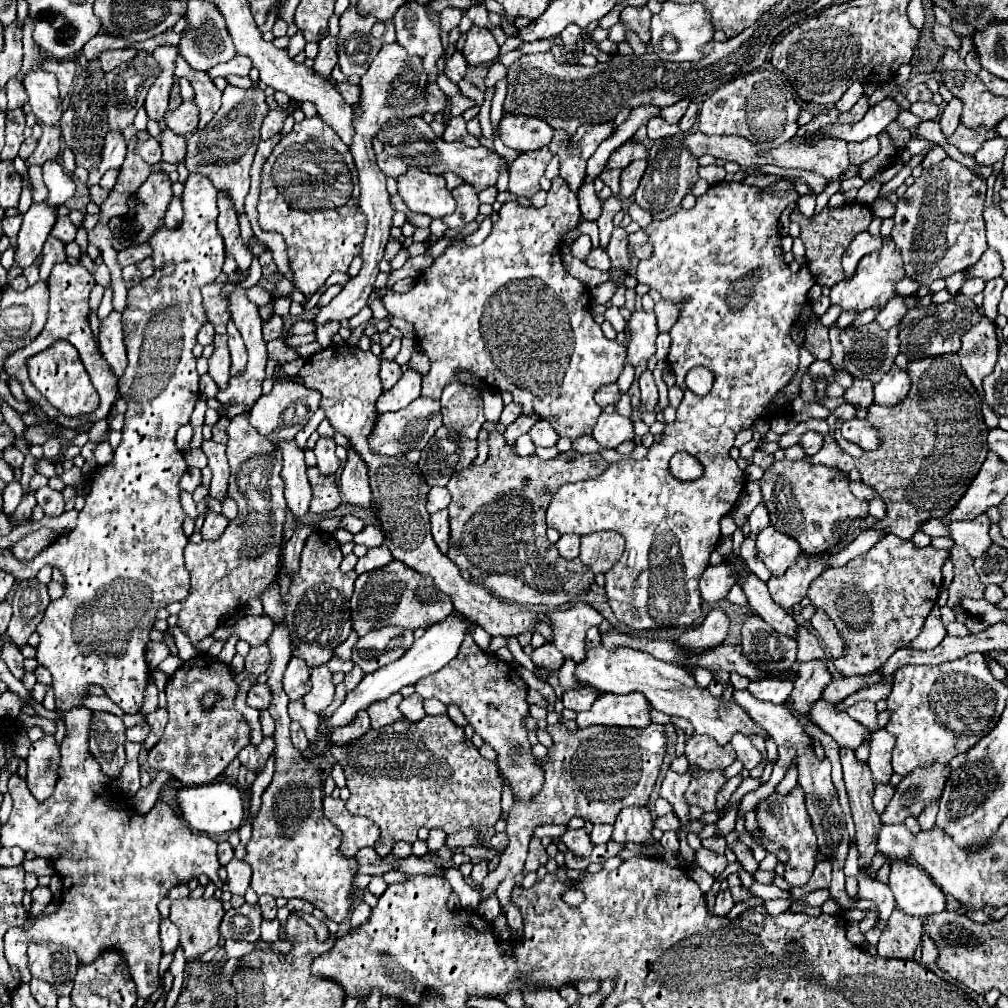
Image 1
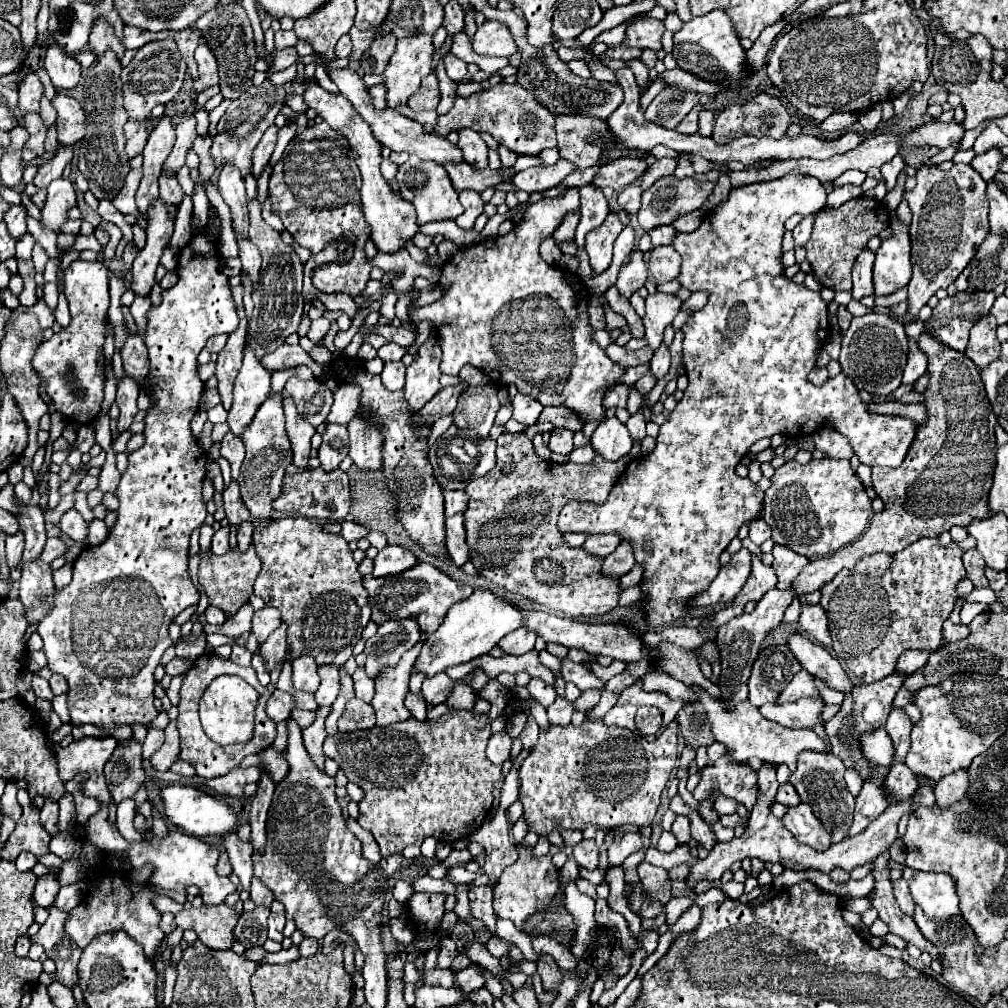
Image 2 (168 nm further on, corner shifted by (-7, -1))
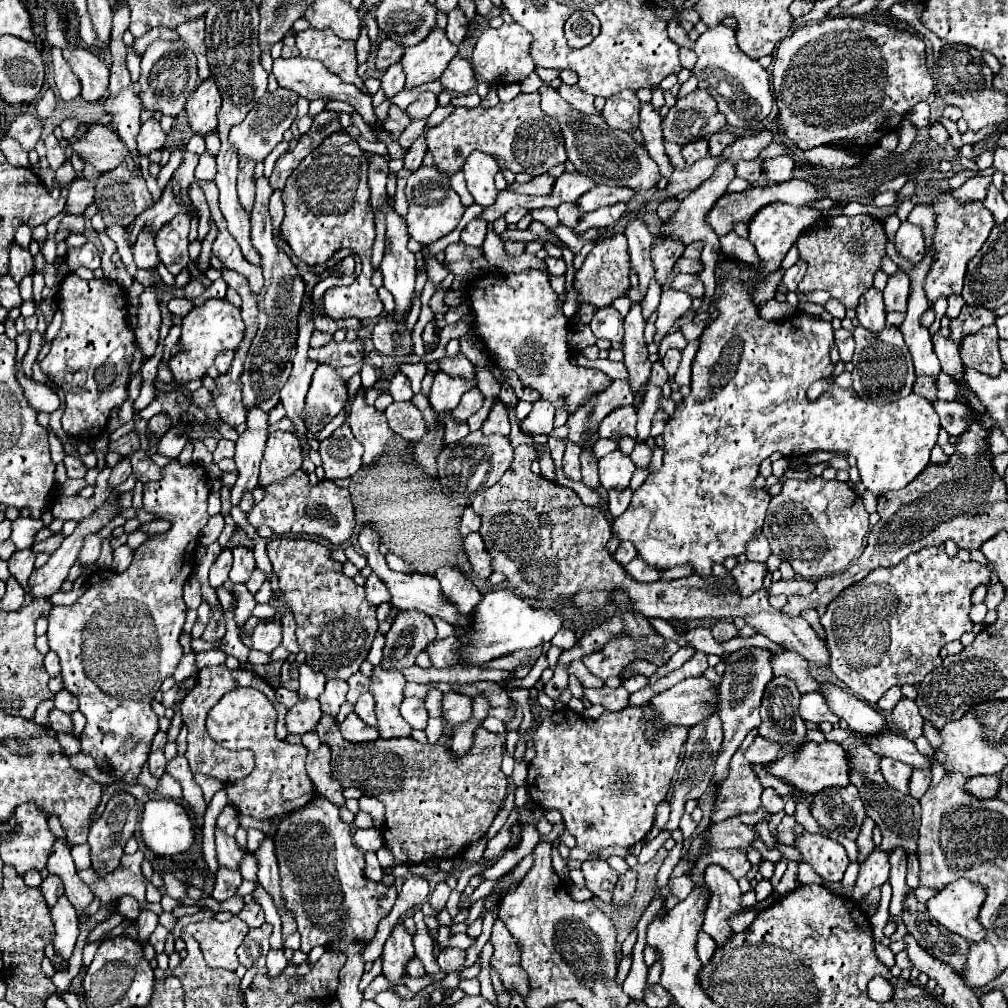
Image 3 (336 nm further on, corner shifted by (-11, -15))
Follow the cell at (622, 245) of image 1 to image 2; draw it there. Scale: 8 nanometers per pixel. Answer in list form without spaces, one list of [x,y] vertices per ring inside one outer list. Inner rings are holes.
[[[632,251],[630,261],[622,267],[618,275],[616,287],[624,299],[630,299],[630,295],[636,293],[644,285],[646,277],[648,277],[648,269],[646,269],[644,255],[640,251]]]

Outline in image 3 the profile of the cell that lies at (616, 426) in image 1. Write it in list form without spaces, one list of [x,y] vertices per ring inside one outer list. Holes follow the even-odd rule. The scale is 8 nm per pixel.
[[[616,449],[598,461],[598,469],[600,469],[600,483],[606,489],[610,489],[610,487],[624,489],[624,487],[628,487],[636,465],[632,463],[632,459],[628,455],[624,455],[620,449]]]

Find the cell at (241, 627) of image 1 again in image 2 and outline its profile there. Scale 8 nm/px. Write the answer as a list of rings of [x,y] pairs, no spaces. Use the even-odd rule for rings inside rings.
[[[264,607],[260,611],[254,611],[252,617],[252,633],[256,635],[258,643],[264,643],[268,639],[268,635],[280,627],[280,613],[274,607]]]

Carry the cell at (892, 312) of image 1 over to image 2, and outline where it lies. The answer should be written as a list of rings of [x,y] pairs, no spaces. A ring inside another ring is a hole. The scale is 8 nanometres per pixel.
[[[924,165],[916,171],[916,181],[916,187],[904,193],[914,215],[910,223],[914,265],[914,275],[908,283],[910,315],[918,315],[938,289],[946,289],[956,281],[988,233],[986,181],[970,165],[954,165],[950,171]]]

